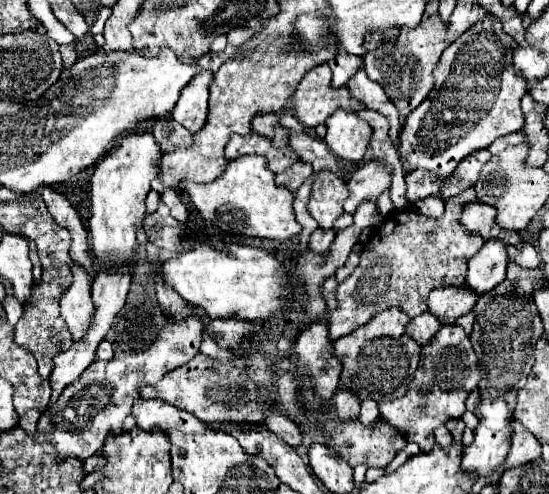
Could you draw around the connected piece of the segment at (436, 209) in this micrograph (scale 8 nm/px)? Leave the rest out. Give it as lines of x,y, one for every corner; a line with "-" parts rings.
438,193
438,195
430,195
430,197
426,197
424,201
418,201
418,203
414,203
414,205
416,205
416,209
418,209
420,213
430,215
430,217
438,217
438,215
444,213
444,201
442,201
440,193

